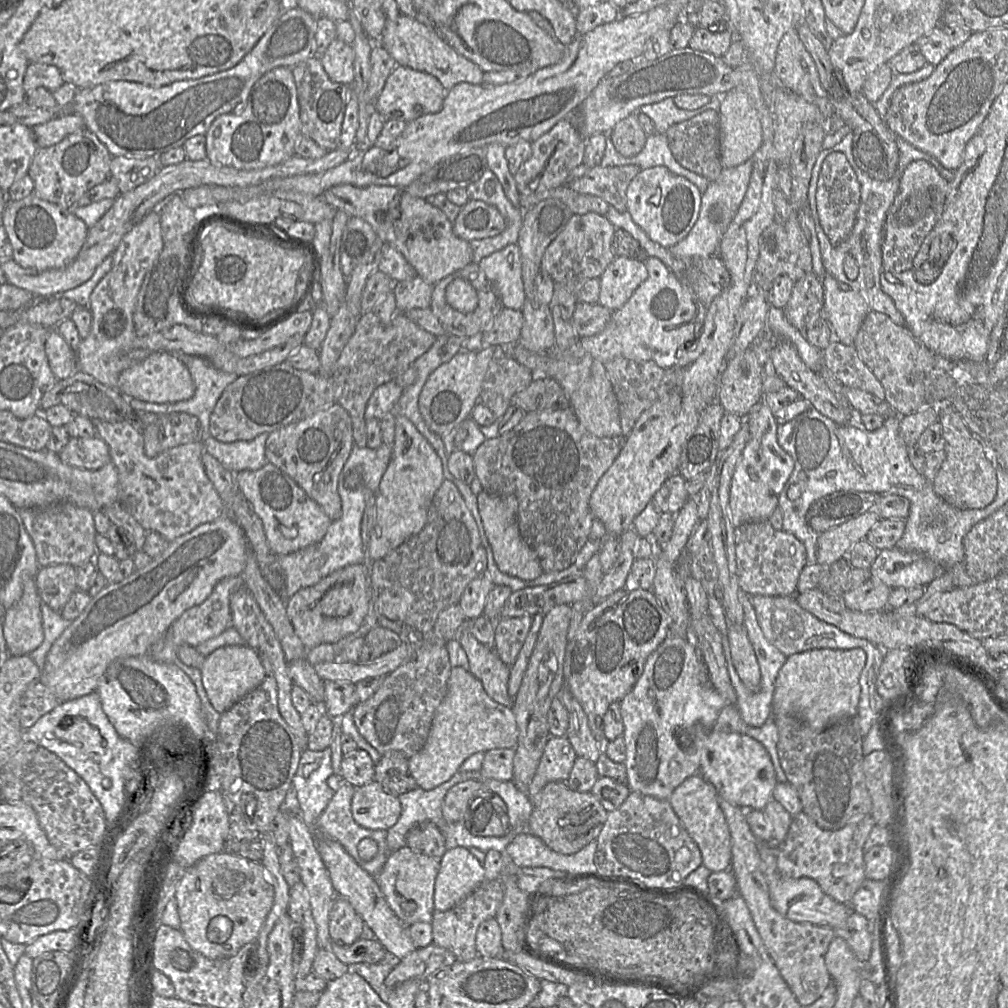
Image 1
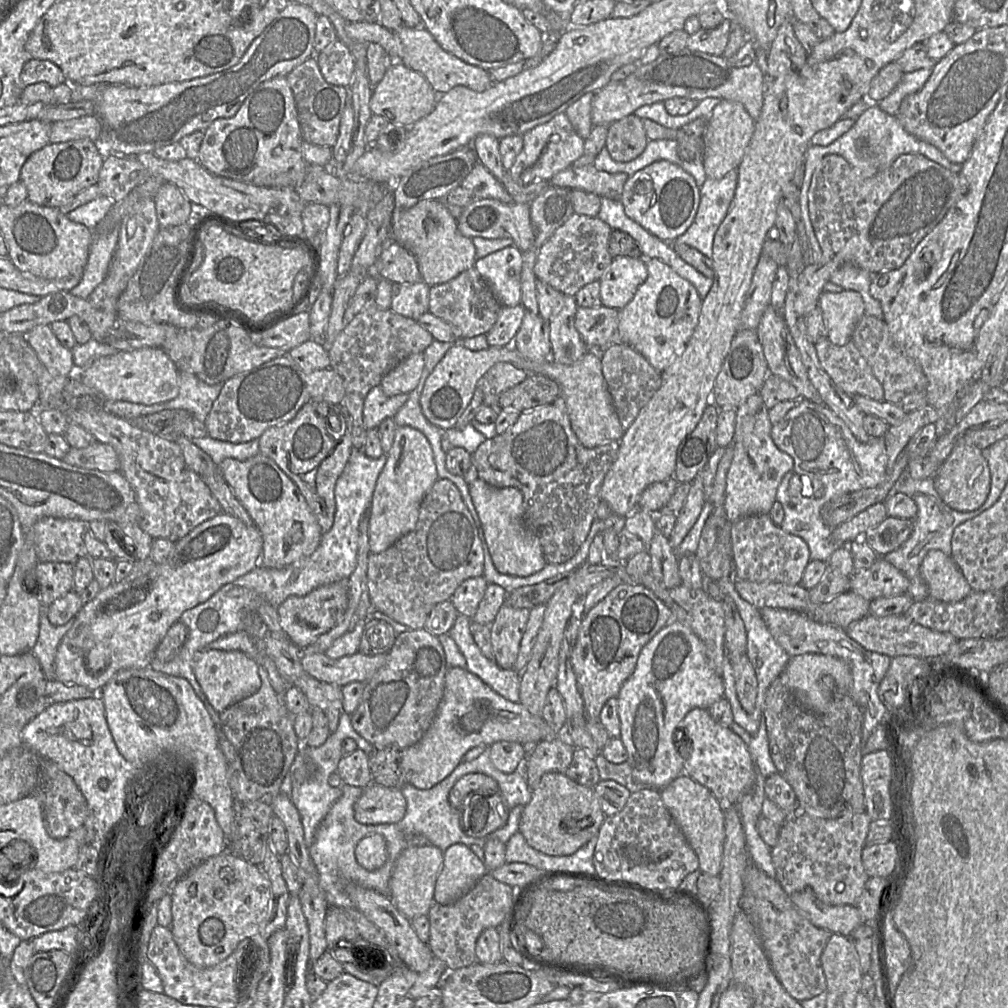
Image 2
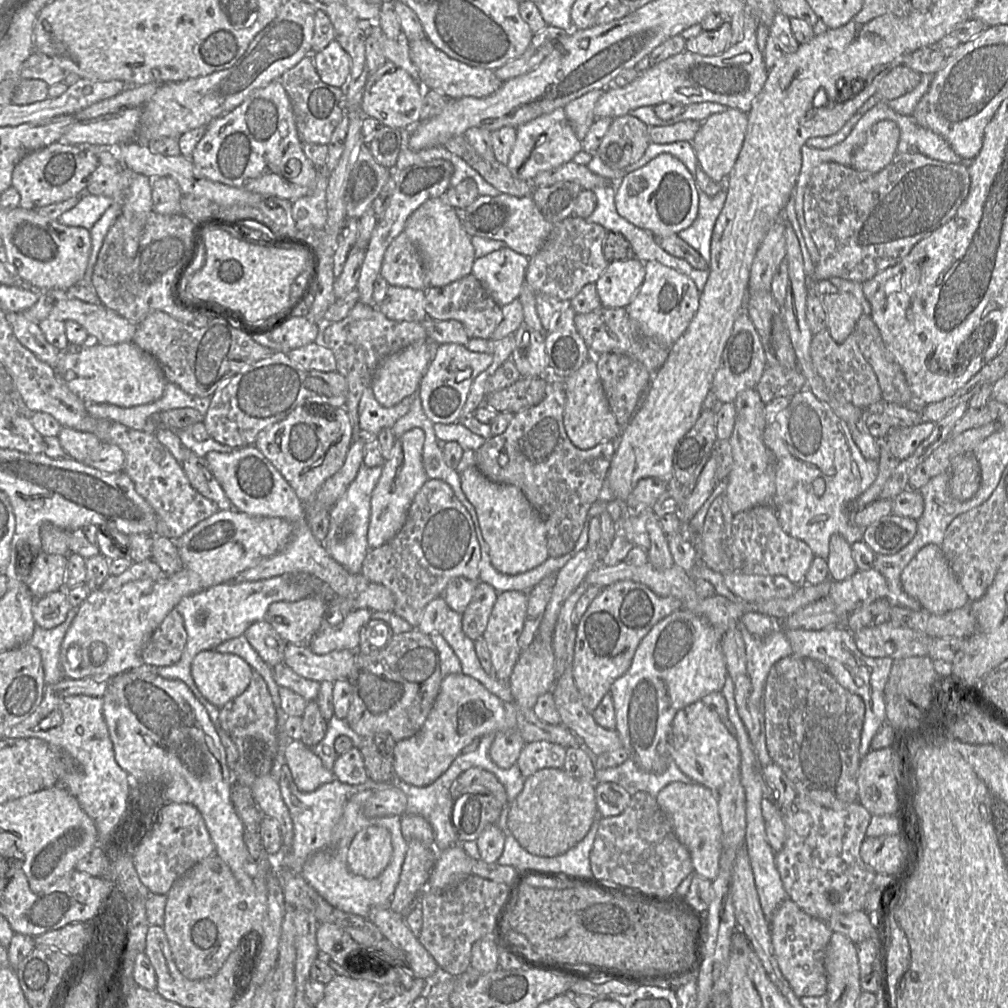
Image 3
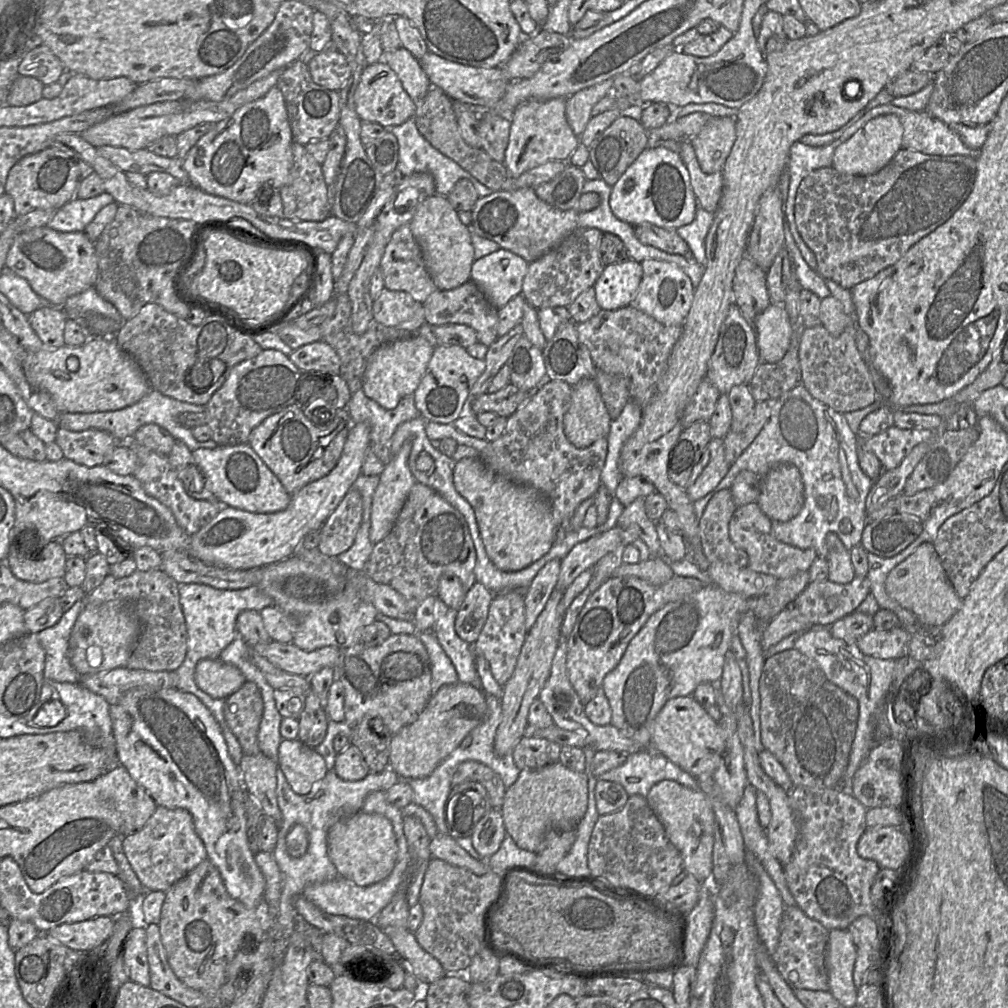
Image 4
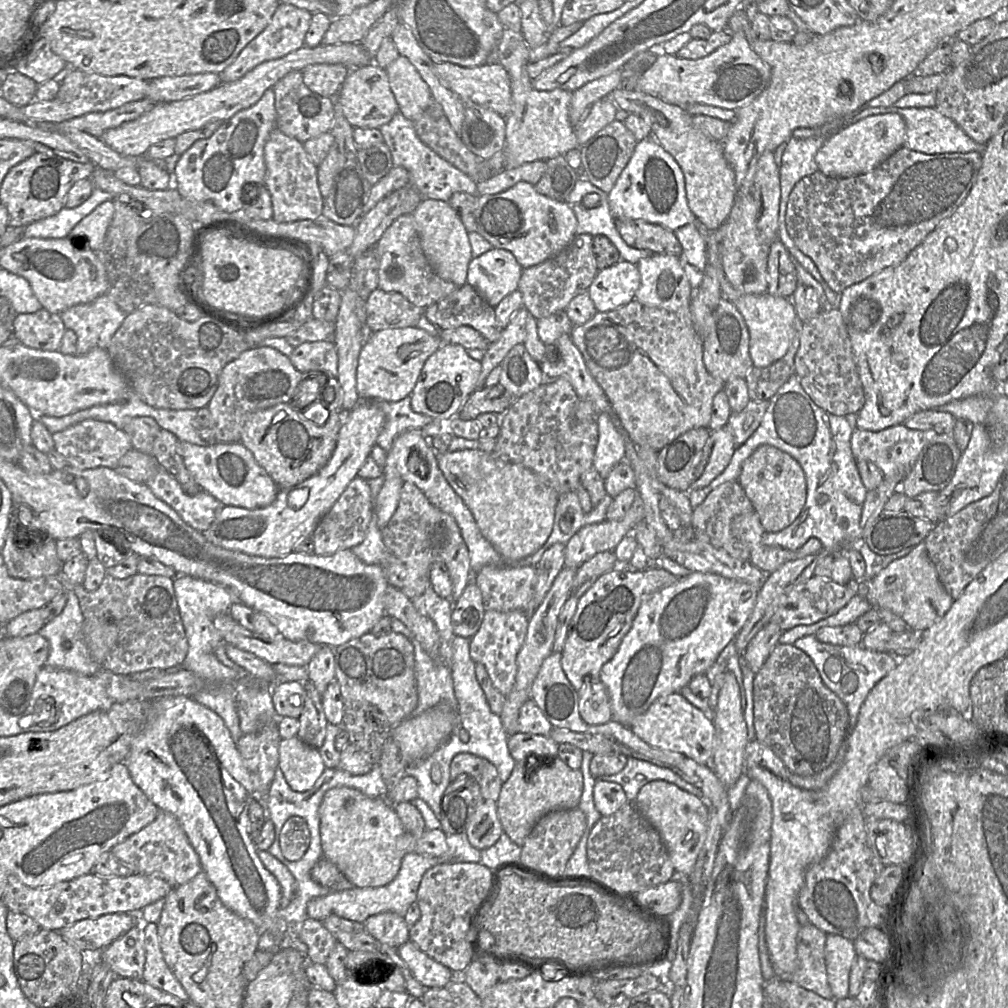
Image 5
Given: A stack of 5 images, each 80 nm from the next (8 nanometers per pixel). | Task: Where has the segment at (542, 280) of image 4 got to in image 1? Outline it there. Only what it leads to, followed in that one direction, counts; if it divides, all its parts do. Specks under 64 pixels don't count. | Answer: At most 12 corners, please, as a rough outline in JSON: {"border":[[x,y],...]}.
{"border":[[573,214],[540,269],[576,293],[616,258],[605,215]]}

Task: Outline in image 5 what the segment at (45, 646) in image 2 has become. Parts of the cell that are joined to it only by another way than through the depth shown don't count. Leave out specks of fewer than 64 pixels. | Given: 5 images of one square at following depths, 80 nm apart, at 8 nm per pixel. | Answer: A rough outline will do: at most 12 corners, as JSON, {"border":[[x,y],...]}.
{"border":[[71,591],[62,612],[38,631],[46,666],[93,676],[100,665],[85,642],[84,617]]}

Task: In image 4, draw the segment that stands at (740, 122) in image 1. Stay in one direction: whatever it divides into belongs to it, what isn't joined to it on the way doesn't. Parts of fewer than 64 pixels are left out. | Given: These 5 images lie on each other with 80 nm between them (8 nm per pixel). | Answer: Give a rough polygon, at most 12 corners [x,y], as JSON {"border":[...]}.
{"border":[[714,117],[690,140],[704,173],[722,172],[735,117]]}

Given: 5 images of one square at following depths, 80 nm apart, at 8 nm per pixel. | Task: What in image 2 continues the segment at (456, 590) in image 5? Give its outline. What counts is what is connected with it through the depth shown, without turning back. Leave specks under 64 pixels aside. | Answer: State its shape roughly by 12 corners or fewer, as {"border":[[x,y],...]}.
{"border":[[438,479],[416,526],[368,558],[374,609],[411,630],[483,575],[478,530]]}

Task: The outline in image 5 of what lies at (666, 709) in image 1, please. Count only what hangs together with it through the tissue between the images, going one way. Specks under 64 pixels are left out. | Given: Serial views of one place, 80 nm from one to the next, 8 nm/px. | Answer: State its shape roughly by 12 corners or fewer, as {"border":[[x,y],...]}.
{"border":[[692,571],[600,670],[629,727],[715,663],[759,587]]}

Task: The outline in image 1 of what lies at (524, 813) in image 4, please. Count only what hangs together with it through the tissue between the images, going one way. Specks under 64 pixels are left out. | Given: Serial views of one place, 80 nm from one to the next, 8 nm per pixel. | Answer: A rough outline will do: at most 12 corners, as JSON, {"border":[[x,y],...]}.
{"border":[[550,782],[528,833],[575,854],[598,838],[608,812],[591,791]]}

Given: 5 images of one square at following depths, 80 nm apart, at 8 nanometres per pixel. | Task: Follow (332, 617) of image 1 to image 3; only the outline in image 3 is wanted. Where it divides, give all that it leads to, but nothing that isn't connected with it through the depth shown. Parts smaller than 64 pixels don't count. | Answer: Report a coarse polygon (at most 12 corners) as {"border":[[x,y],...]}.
{"border":[[320,595],[270,605],[265,620],[288,644],[308,645],[327,608]]}

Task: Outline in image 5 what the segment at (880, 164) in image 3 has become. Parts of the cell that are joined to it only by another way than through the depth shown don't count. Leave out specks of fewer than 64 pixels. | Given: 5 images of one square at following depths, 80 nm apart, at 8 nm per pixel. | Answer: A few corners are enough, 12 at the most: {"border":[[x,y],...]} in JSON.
{"border":[[897,113],[863,118],[815,155],[829,177],[865,174],[905,141]]}

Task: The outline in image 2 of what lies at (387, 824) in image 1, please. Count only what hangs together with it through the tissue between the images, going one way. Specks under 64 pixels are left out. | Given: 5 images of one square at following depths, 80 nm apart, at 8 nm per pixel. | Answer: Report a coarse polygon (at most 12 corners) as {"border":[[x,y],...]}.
{"border":[[371,783],[354,804],[361,824],[398,823],[399,787]]}

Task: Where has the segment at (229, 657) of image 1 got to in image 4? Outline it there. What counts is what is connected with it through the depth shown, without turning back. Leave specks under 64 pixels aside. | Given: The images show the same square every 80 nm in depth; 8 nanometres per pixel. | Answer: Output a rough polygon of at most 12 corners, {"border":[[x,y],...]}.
{"border":[[202,659],[198,687],[225,700],[246,682],[220,659]]}

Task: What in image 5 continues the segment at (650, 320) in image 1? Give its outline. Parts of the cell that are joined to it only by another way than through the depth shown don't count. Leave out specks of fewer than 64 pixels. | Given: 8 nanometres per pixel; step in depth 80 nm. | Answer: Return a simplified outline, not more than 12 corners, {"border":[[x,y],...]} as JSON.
{"border":[[653,254],[636,265],[634,299],[670,311],[690,305],[678,256]]}

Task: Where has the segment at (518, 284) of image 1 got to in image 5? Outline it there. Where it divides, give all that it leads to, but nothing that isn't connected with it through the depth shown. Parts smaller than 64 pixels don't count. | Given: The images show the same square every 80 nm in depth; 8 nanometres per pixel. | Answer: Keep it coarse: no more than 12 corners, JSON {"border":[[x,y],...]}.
{"border":[[492,247],[471,259],[466,282],[495,307],[517,290],[511,252]]}

